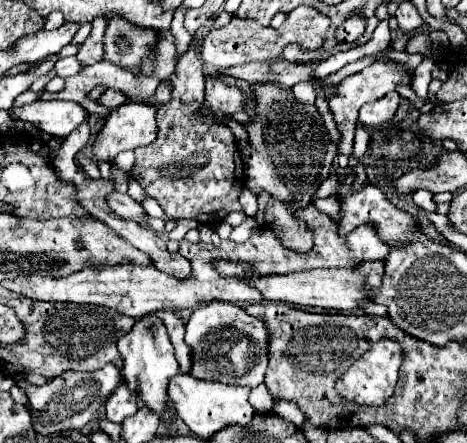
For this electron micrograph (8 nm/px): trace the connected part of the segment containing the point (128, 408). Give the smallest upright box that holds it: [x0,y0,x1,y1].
[106,385,138,423]

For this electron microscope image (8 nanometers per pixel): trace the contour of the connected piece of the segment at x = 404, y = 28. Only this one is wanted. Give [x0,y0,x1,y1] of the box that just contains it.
[394,1,424,37]

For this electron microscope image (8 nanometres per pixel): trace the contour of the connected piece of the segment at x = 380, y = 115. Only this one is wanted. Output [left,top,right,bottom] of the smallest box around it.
[360,93,400,127]

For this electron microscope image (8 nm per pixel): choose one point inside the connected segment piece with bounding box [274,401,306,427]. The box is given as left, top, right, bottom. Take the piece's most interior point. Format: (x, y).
(285, 409)

